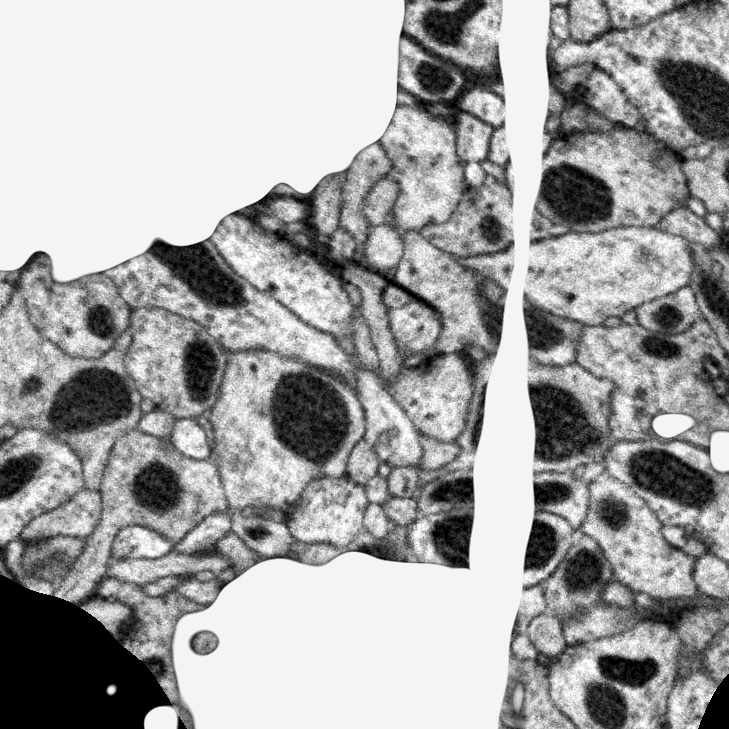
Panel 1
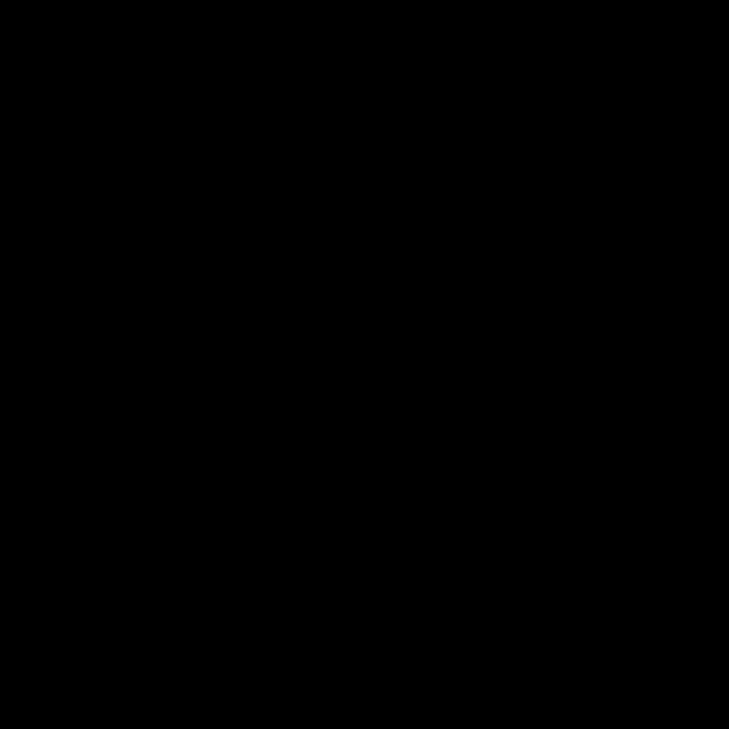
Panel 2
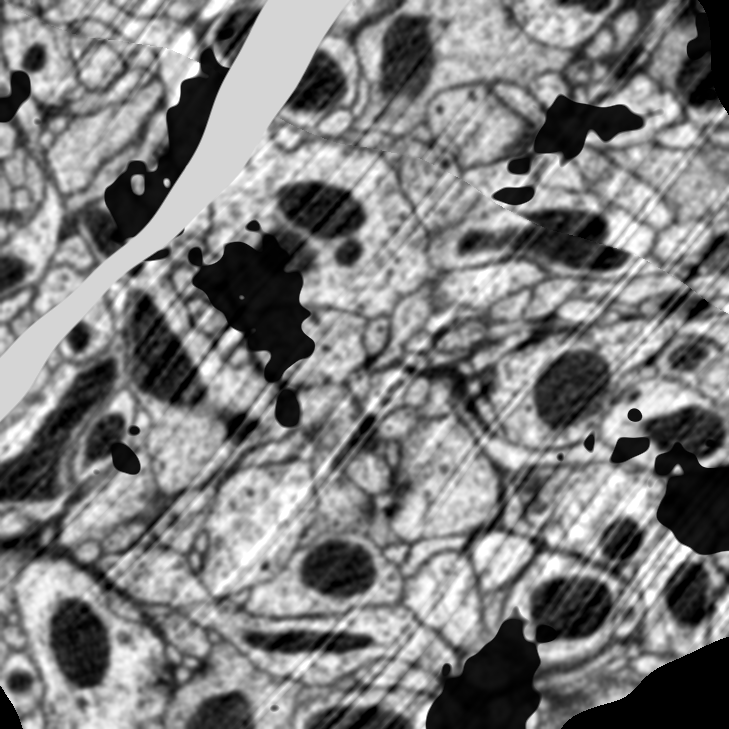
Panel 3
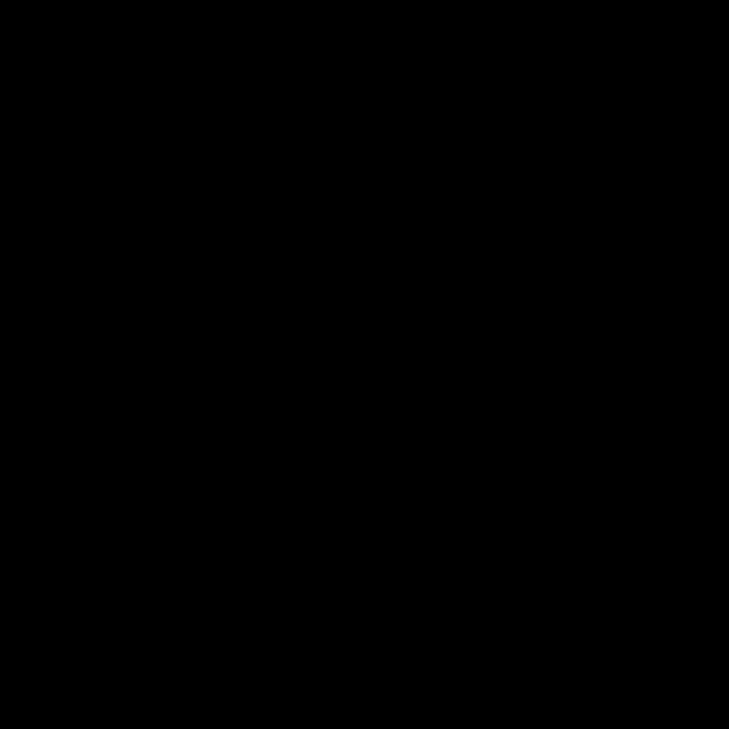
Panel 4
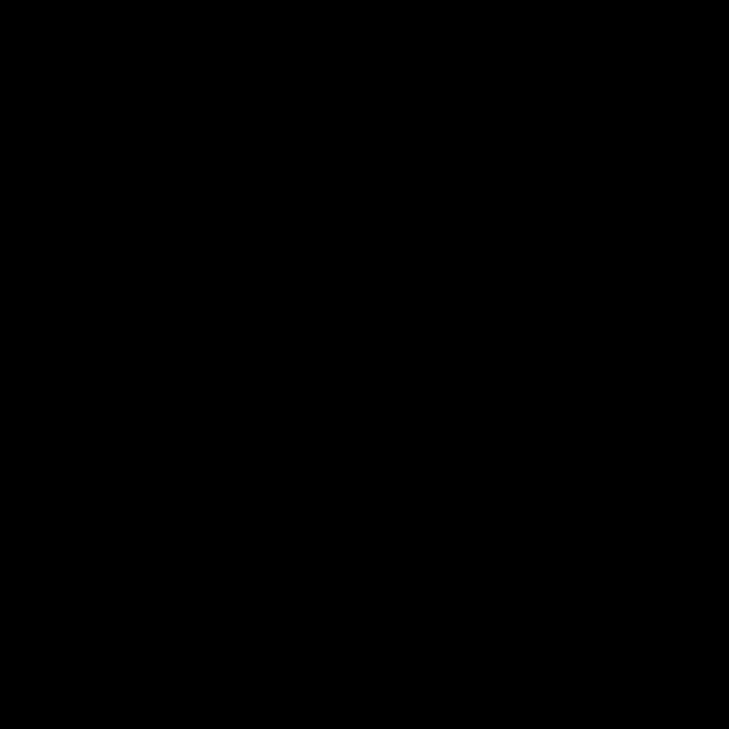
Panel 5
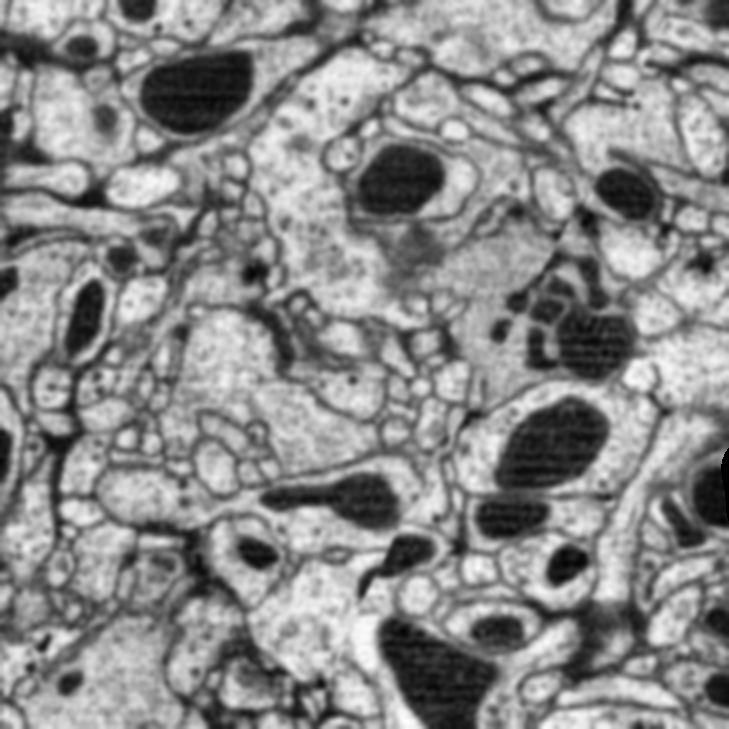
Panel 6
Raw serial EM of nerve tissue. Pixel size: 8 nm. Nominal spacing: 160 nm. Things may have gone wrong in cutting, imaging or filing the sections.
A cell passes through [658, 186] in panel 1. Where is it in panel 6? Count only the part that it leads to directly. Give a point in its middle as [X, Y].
[239, 552]

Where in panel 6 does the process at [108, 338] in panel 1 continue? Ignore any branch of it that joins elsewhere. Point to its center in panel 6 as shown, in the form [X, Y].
[554, 193]

